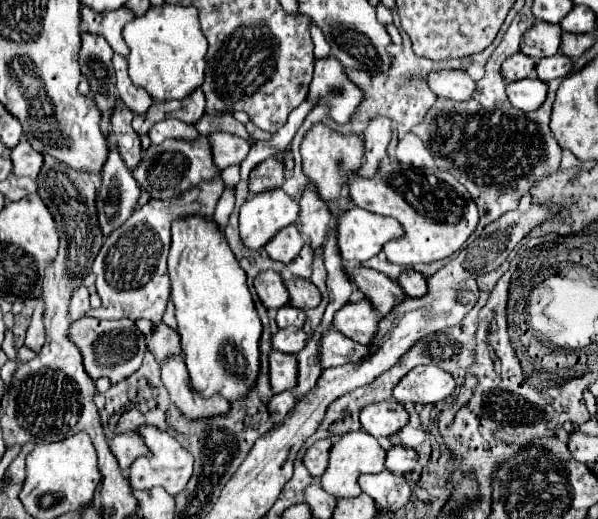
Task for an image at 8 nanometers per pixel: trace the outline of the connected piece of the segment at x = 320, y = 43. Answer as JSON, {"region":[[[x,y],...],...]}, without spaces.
{"region":[[[311,24],[311,36],[313,36],[313,44],[315,44],[315,58],[319,60],[319,58],[327,58],[331,52],[329,52],[329,44],[327,44],[327,40],[323,38],[323,32],[315,26],[315,24]]]}

